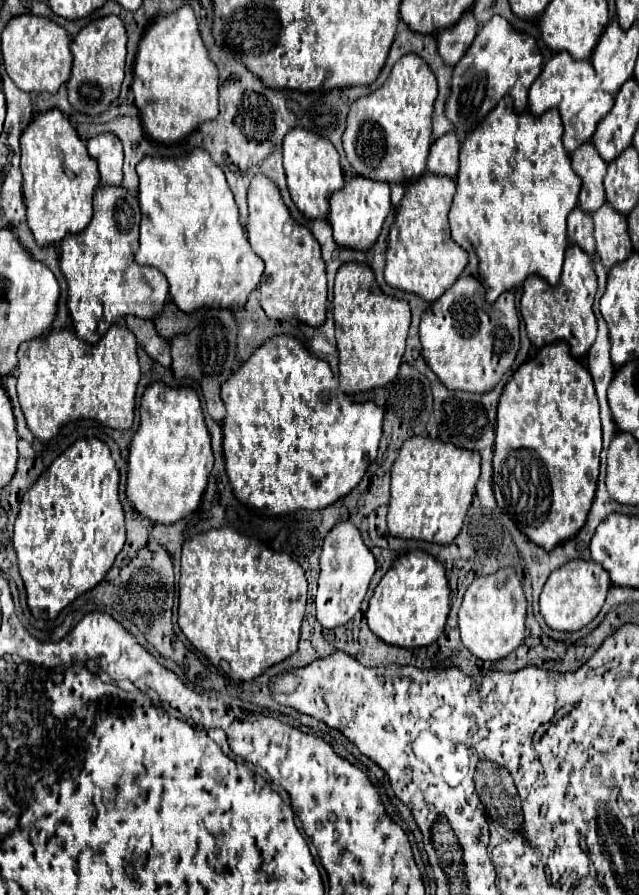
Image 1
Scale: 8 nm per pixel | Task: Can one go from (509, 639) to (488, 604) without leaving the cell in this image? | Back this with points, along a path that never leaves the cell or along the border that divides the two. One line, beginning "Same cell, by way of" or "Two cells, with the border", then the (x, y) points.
Same cell, by way of (500, 621)

